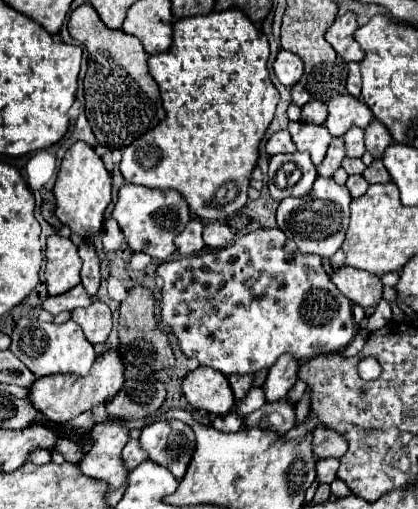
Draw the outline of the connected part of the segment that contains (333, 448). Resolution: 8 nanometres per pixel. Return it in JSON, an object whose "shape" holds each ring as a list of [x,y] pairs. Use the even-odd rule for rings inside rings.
{"shape":[[[316,427],[312,435],[314,435],[312,449],[314,449],[316,459],[330,459],[330,457],[340,459],[346,453],[346,441],[336,431]]]}

